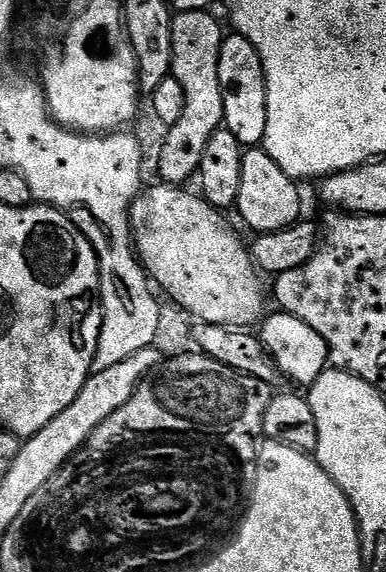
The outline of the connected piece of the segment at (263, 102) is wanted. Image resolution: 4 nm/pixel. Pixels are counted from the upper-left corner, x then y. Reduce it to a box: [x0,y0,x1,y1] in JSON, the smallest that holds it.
[219,32,267,148]

